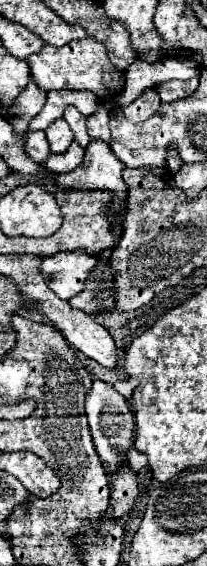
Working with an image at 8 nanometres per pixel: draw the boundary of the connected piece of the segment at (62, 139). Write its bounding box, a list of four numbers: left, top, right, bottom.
[47,118,69,154]

